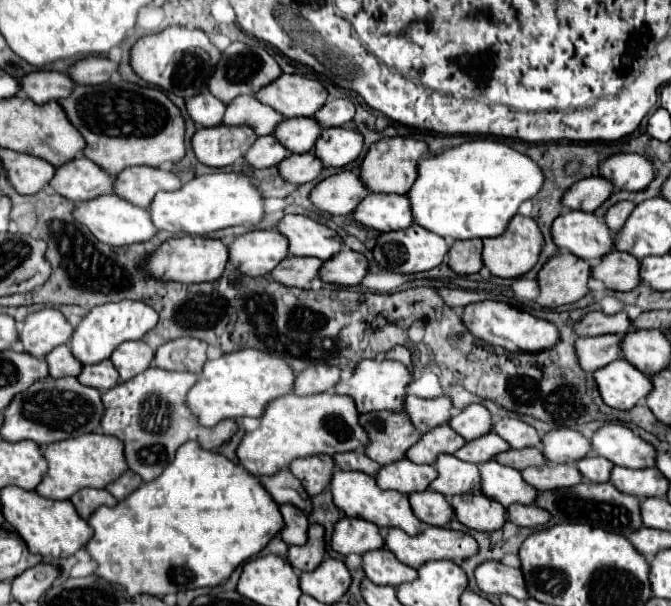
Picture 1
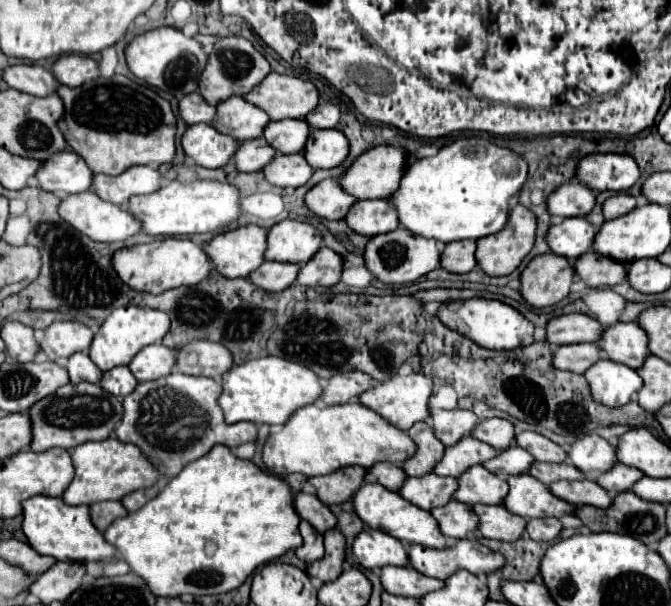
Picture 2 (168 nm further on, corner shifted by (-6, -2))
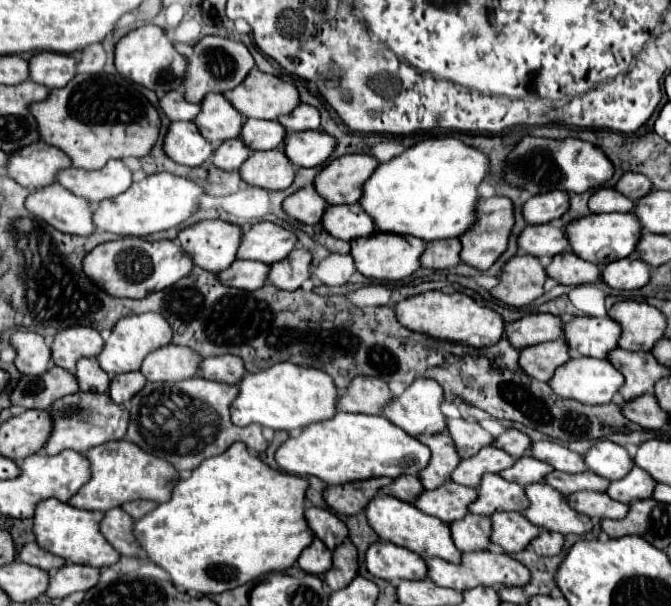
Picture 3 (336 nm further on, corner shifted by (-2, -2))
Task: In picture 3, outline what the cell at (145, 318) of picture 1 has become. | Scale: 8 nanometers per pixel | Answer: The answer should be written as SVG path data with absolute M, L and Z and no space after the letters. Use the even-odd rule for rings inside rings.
M148 312L148 314L132 314L132 316L126 316L126 318L120 318L116 322L116 326L112 328L112 336L106 340L104 344L104 350L100 352L98 360L100 360L100 368L104 372L108 372L110 376L116 376L116 374L124 374L124 372L136 372L144 358L152 352L152 350L158 350L162 346L168 346L172 342L172 328L168 326L168 322L160 316L160 314L154 314L154 312Z

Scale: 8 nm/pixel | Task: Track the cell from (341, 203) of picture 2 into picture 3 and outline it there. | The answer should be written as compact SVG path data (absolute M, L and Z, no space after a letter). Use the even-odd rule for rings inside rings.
M314 186L300 188L284 200L284 212L302 224L318 224L326 206L326 200L314 190Z

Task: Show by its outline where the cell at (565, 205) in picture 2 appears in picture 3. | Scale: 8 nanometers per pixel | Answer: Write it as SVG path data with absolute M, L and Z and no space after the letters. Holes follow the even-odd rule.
M552 190L526 200L522 206L522 216L528 224L546 224L554 218L560 218L568 206L568 194L562 190Z

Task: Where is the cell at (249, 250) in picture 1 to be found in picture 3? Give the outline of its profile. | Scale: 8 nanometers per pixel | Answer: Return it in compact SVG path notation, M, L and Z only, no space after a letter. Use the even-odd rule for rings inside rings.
M200 220L178 232L178 240L192 262L212 274L236 260L242 228L224 220Z

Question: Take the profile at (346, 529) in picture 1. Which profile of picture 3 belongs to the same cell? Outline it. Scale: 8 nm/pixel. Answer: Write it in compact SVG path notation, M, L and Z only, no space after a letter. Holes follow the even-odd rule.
M376 542L366 552L366 568L382 580L416 580L428 576L426 560L392 542Z

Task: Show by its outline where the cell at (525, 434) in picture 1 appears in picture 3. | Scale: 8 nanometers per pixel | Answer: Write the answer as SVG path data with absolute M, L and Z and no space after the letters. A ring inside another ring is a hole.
M534 442L532 448L528 450L528 454L532 454L534 458L538 458L566 474L580 474L580 472L588 470L584 466L584 458L580 454L576 454L556 442Z

